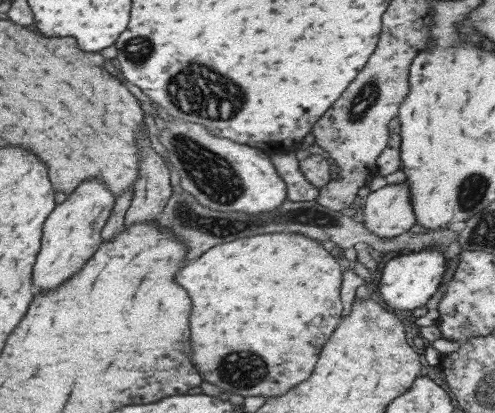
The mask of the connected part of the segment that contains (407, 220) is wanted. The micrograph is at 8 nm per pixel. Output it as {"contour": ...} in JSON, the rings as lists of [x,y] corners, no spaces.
{"contour":[[[404,183],[387,184],[371,191],[359,204],[360,217],[370,233],[380,238],[394,238],[417,224],[411,205],[411,192]]]}

